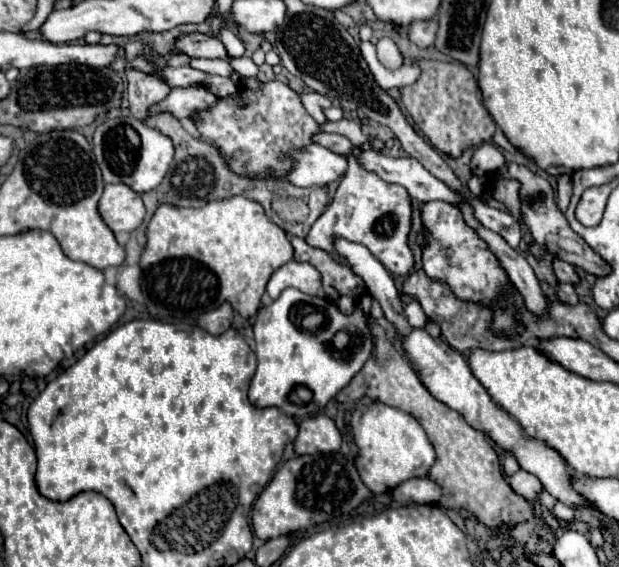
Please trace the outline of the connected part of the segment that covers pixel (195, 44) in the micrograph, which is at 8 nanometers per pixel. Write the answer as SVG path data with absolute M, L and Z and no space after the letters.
M201 32L181 34L175 42L177 50L191 58L227 58L227 50L217 36L207 36Z

